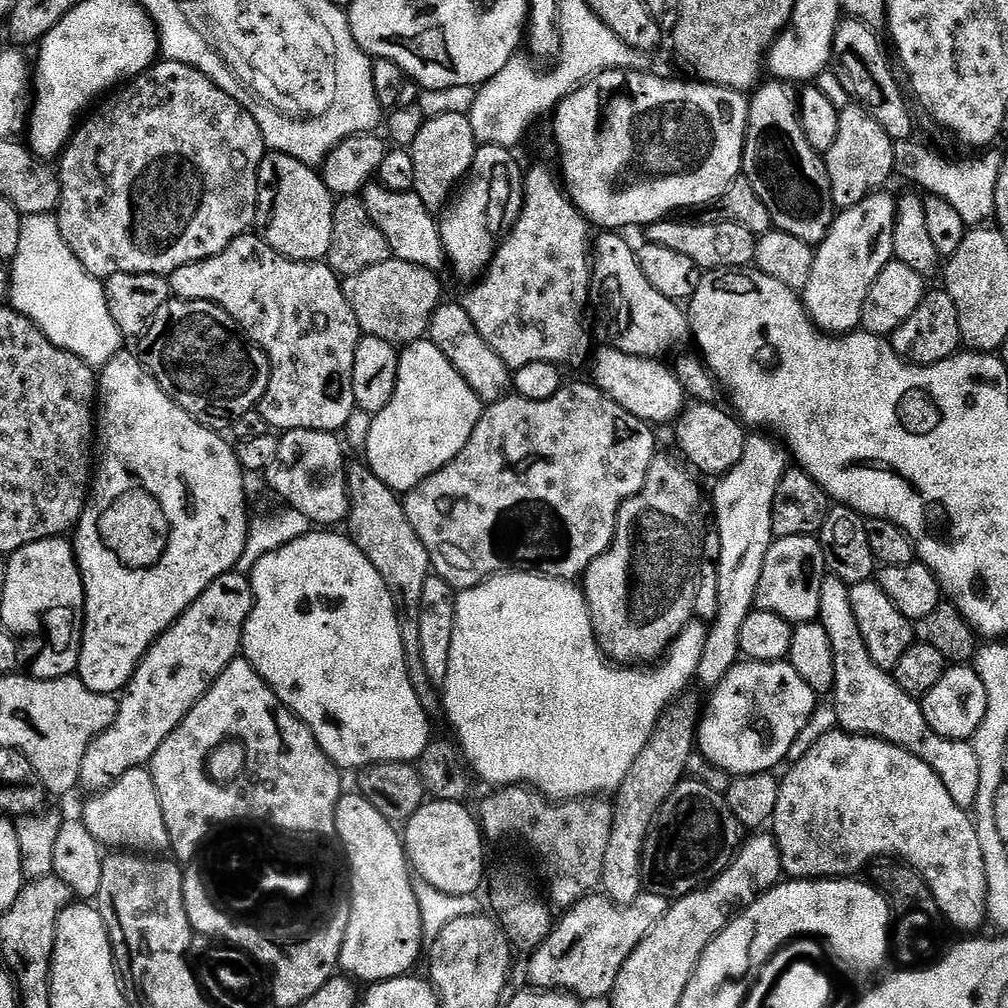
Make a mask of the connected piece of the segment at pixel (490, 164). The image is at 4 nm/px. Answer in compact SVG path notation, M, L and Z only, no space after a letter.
M480 144L473 156L472 168L469 169L462 187L448 200L442 215L439 217L440 237L444 243L444 254L447 263L460 276L476 276L487 272L489 264L495 258L496 252L504 242L504 237L511 232L520 211L524 205L524 177L525 169L520 169L516 161L517 153L511 148Z

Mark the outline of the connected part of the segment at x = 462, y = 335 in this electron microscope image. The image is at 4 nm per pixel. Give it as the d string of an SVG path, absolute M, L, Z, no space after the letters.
M441 303L432 315L427 339L431 340L434 346L438 346L442 354L446 354L446 358L452 363L454 370L458 370L466 386L470 386L470 390L474 390L474 394L478 394L478 398L483 400L485 405L504 399L510 388L510 369L506 362L502 362L502 358L498 358L498 354L494 354L494 350L490 350L486 338L478 334L470 314L466 314L463 303Z

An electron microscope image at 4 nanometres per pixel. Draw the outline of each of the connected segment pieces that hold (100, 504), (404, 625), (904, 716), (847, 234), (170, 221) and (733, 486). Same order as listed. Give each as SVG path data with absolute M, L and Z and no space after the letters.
M121 350L116 353L110 362L98 372L98 428L104 431L104 457L99 457L98 467L94 472L94 479L90 485L88 503L80 513L80 525L74 535L74 547L76 560L80 564L80 573L84 579L84 641L82 642L82 654L80 655L80 667L78 675L81 682L90 690L98 694L120 694L127 689L132 681L132 675L136 673L136 667L140 665L140 659L148 652L149 646L154 643L163 632L173 624L179 616L192 605L203 592L212 585L222 574L233 571L242 558L242 550L246 546L248 529L250 527L250 515L248 516L248 504L244 501L244 478L246 472L240 466L236 457L236 449L232 444L228 445L223 440L219 431L199 424L182 406L175 404L165 394L162 386L148 369L140 363L139 355L135 351Z
M349 463L346 468L346 486L348 487L348 519L346 532L352 543L366 554L366 558L382 574L382 582L396 603L396 613L400 619L400 633L404 653L408 655L408 673L412 685L416 687L418 698L425 712L439 713L442 700L437 689L428 683L426 666L422 666L422 642L418 638L418 614L422 602L422 588L426 586L426 578L432 572L432 563L428 557L426 546L422 546L422 538L414 534L414 526L410 526L410 518L406 518L403 499L367 463Z
M831 574L825 575L820 595L820 615L818 623L830 634L830 646L834 650L834 707L837 725L845 732L854 732L858 736L875 736L877 740L885 740L905 748L910 754L922 758L926 766L930 766L942 778L946 790L960 808L968 810L975 805L978 798L978 754L974 754L971 743L967 740L951 740L939 736L926 722L924 709L917 697L903 692L889 673L883 672L870 658L866 650L866 642L862 638L862 630L858 630L858 622L854 618L854 610L850 610L849 585Z
M887 191L873 192L858 206L843 209L832 222L832 229L826 238L815 249L816 257L810 274L810 282L803 289L802 299L813 324L829 334L847 334L857 331L861 327L860 319L866 306L866 298L870 294L870 286L882 274L882 270L889 264L893 257L894 226L896 225L897 197L887 196Z
M161 59L141 76L132 77L119 90L113 91L73 132L68 147L64 149L58 160L60 185L62 186L58 209L60 233L62 238L66 238L70 250L74 250L78 262L82 262L87 272L101 282L119 272L168 276L174 270L190 262L205 260L226 250L226 246L230 246L234 238L245 235L255 225L258 170L265 155L264 135L258 122L236 101L227 87L216 85L194 66Z
M749 439L746 450L742 452L742 462L734 466L723 476L715 481L716 494L716 524L714 520L715 535L721 540L721 556L718 559L720 573L718 574L718 600L720 609L716 619L708 628L706 646L702 650L702 658L698 662L698 670L695 679L701 680L708 690L716 688L726 674L741 659L740 635L742 634L742 622L756 608L756 591L758 590L758 578L762 578L762 566L766 562L766 554L772 545L772 511L776 502L778 488L782 478L788 473L790 467L790 456L776 444L767 444L764 440Z

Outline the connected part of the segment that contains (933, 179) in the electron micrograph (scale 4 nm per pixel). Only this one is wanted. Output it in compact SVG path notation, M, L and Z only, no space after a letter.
M919 139L901 140L896 144L896 172L904 175L906 179L913 180L920 189L925 193L940 196L946 202L950 202L950 206L954 206L954 210L958 210L958 215L962 217L962 222L966 222L969 226L980 226L985 222L991 221L996 214L996 191L998 190L998 182L1000 181L1000 170L1005 167L1006 160L1000 152L992 152L996 150L988 150L977 160L951 160L948 156L943 156L940 152L935 152L932 148L927 148L924 144L919 144Z

